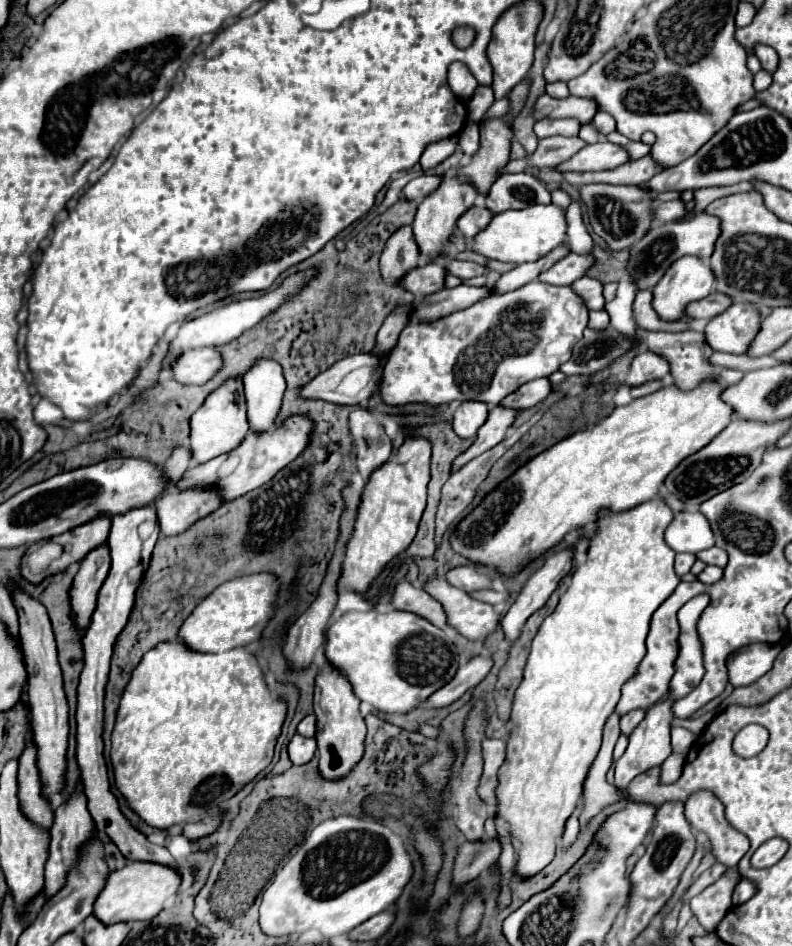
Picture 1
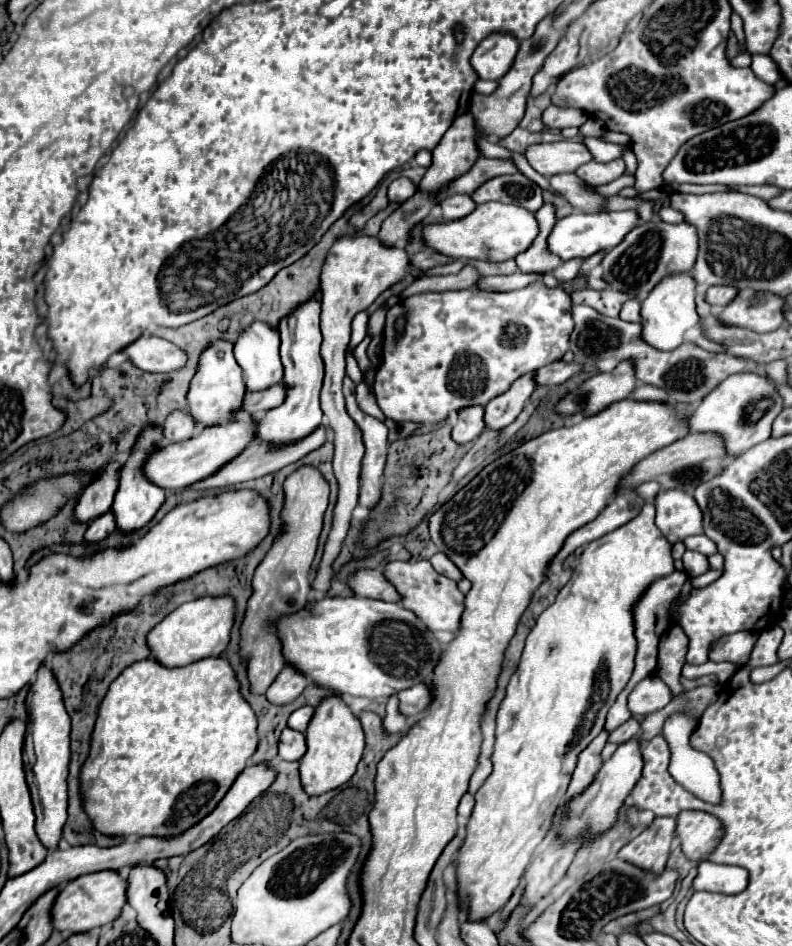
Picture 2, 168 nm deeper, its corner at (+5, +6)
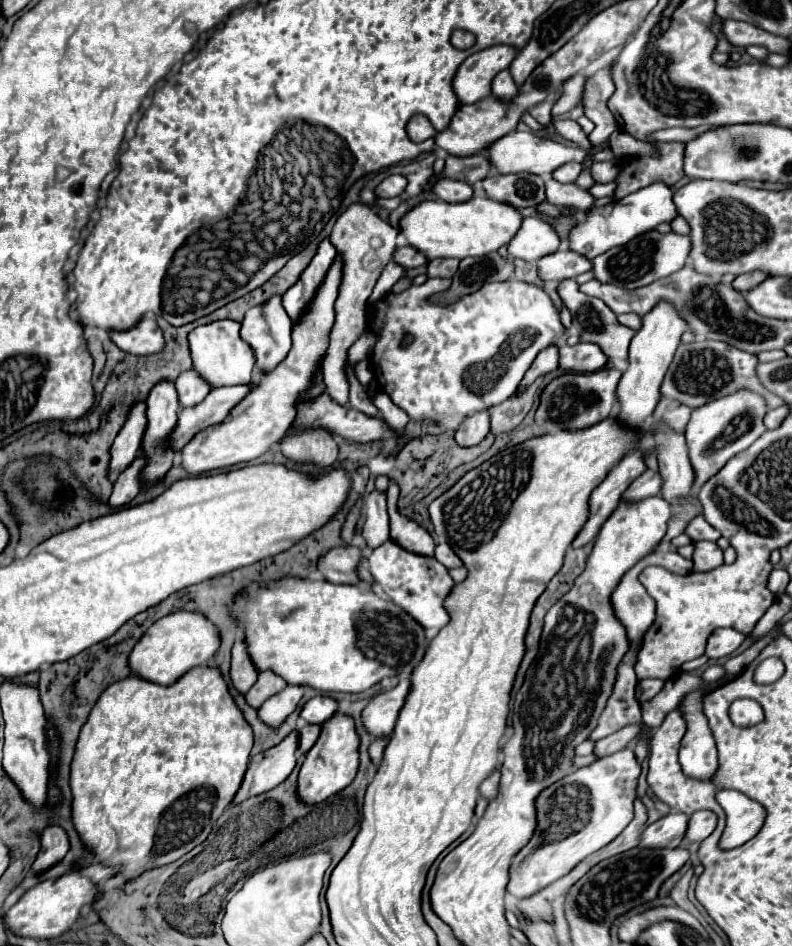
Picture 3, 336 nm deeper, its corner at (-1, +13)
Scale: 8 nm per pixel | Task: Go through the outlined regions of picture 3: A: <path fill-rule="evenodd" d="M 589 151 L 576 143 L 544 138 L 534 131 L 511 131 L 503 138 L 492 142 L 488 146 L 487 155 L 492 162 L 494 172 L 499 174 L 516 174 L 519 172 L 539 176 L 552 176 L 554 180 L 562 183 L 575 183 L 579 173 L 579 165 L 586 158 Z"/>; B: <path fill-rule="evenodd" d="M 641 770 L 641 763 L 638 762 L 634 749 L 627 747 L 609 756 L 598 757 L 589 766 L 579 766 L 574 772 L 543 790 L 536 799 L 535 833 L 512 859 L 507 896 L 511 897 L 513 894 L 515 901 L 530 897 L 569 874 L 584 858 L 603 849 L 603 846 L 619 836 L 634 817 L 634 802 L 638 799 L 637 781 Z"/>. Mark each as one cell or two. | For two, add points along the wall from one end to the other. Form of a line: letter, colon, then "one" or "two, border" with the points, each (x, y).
A: two, border (579, 164), (574, 161), (563, 163), (551, 175)
B: one

